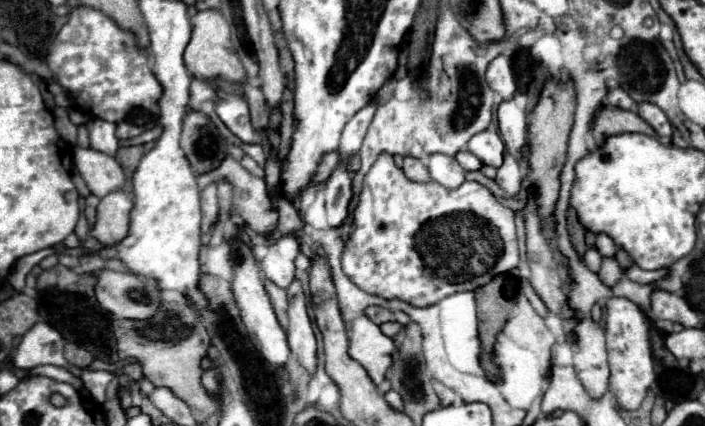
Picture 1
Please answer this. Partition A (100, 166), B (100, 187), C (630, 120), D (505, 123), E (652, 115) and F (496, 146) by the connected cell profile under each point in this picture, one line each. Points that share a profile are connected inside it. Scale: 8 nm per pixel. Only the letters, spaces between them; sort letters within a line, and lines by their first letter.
A B
C
D
E
F

